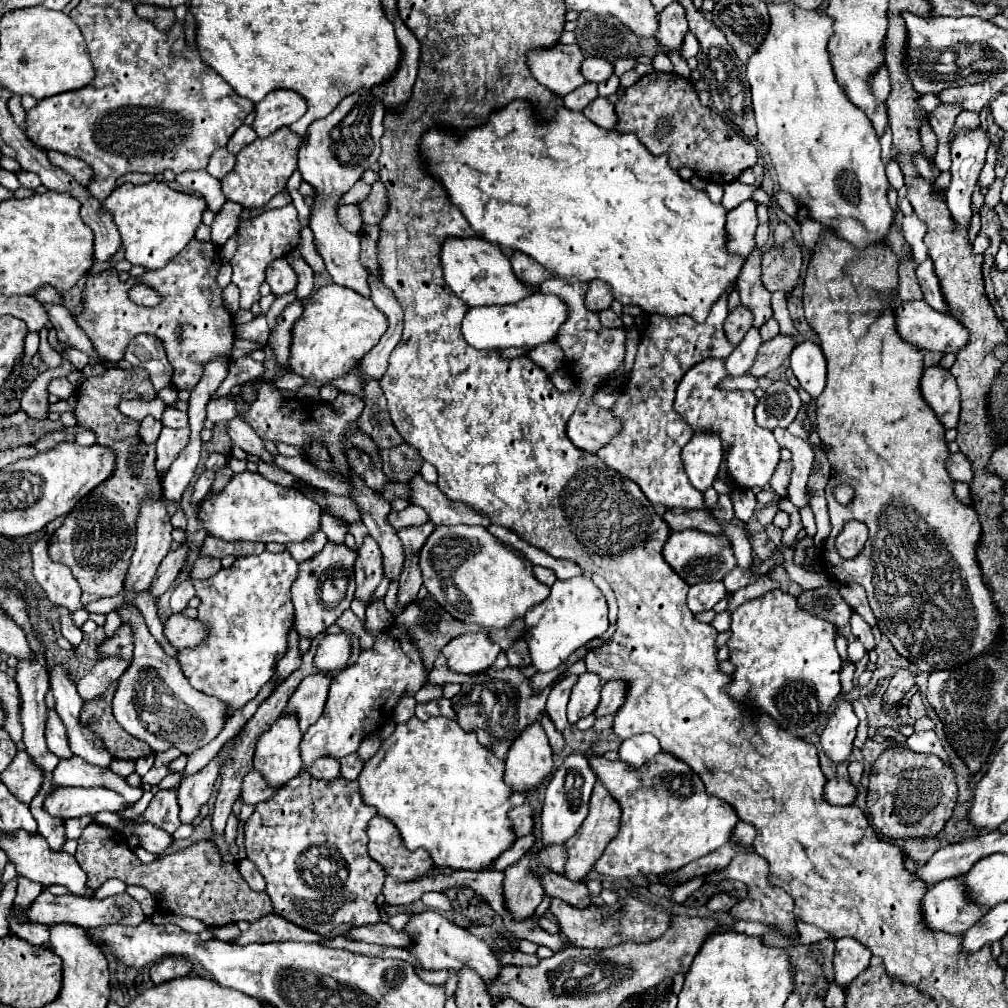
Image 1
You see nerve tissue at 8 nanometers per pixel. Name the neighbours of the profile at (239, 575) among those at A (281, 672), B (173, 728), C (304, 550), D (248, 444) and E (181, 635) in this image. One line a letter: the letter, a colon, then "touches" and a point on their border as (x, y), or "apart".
A: touches (285, 652)
B: touches (201, 690)
C: touches (292, 556)
D: apart
E: touches (202, 639)

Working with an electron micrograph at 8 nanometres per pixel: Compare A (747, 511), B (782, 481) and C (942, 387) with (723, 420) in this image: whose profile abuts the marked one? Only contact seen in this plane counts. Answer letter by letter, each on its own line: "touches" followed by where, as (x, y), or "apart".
A: touches (742, 488)
B: touches (772, 473)
C: apart

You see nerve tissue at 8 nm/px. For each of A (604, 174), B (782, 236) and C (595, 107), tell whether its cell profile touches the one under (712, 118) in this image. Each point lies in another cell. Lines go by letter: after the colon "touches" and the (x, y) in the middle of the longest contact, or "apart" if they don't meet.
A: touches (646, 147)
B: apart
C: touches (615, 115)

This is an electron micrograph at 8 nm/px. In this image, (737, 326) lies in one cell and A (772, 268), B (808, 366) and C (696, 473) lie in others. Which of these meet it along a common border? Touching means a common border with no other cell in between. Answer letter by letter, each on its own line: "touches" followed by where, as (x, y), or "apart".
A: apart
B: apart
C: apart

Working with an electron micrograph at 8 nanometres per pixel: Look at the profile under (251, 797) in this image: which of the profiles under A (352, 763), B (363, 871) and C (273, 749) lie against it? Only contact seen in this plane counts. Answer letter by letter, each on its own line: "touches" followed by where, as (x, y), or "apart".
A: apart
B: touches (266, 799)
C: touches (264, 779)

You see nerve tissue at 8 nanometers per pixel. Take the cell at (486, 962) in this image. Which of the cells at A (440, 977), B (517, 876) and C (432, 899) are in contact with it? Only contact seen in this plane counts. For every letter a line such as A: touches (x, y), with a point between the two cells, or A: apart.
A: touches (427, 970)
B: apart
C: touches (435, 909)

